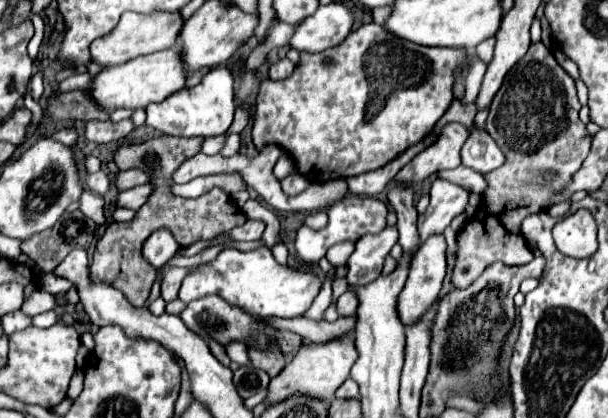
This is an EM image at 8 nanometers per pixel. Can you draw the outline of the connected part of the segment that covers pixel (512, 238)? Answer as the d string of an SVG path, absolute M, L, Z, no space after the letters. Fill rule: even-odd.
M533 42L527 54L507 72L491 102L487 132L507 156L507 164L497 172L487 174L489 188L481 206L483 224L471 220L457 234L459 252L453 270L455 288L467 288L473 284L493 262L503 262L505 266L523 266L533 260L533 252L519 232L519 224L525 216L547 210L547 200L551 198L553 190L565 188L587 158L591 136L585 124L579 120L579 110L581 104L577 100L573 78L557 64L555 56L543 46L543 42ZM537 172L557 172L557 178L551 182L553 186L531 184Z

